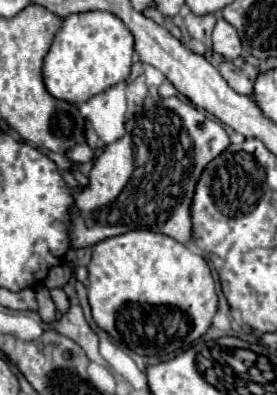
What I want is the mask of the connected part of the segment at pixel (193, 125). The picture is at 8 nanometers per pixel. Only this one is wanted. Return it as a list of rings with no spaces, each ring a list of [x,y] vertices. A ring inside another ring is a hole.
[[[178,97],[156,99],[150,107],[150,113],[138,113],[130,121],[130,129],[132,131],[126,131],[122,139],[104,147],[104,151],[94,159],[94,167],[88,175],[88,185],[80,187],[80,191],[74,193],[74,207],[78,211],[70,211],[70,229],[68,229],[68,239],[72,249],[92,247],[98,241],[134,229],[150,229],[156,233],[164,233],[184,245],[190,243],[192,235],[190,203],[196,177],[200,177],[208,161],[218,157],[230,145],[228,133],[224,131],[222,123],[206,117],[202,111],[198,111],[190,103],[184,103]],[[80,215],[88,231],[80,231]]]

